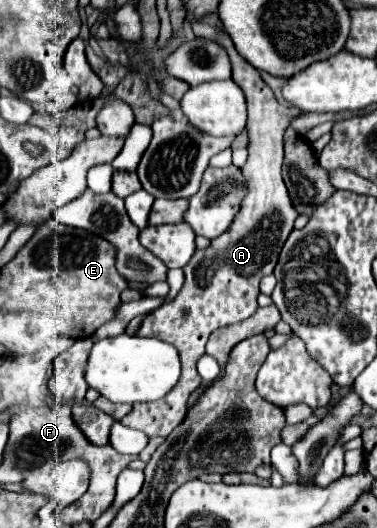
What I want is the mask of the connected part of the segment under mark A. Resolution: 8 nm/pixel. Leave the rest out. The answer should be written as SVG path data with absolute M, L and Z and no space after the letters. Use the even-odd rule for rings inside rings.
M198 22L194 24L194 32L202 38L210 36L214 42L226 48L232 62L232 80L242 88L246 96L250 156L242 170L248 180L248 194L232 226L222 236L214 238L210 248L196 250L196 254L184 268L186 280L178 296L170 304L150 312L138 330L138 336L154 336L176 346L182 360L182 376L178 380L178 386L172 388L172 392L168 392L162 400L156 402L134 404L134 410L126 418L122 418L124 426L142 430L148 436L162 438L166 438L186 418L186 400L202 384L202 378L196 372L196 362L200 356L206 354L206 342L210 334L228 324L238 324L256 312L260 278L272 274L278 262L278 254L288 234L292 232L294 220L298 216L284 186L280 166L284 160L282 134L288 128L290 120L300 114L300 110L278 104L272 88L262 80L260 72L236 52L230 36L224 30Z

